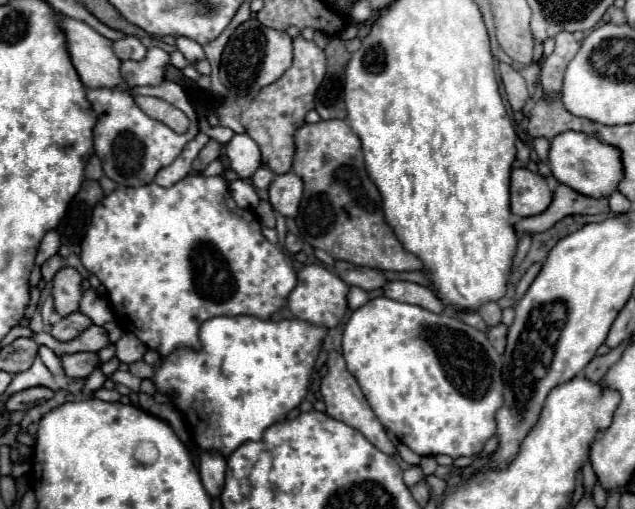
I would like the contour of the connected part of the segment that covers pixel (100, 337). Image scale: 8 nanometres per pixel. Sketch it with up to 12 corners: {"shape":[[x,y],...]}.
{"shape":[[91,325],[67,343],[47,331],[37,333],[39,345],[57,357],[79,351],[97,353],[111,345],[105,327]]}

